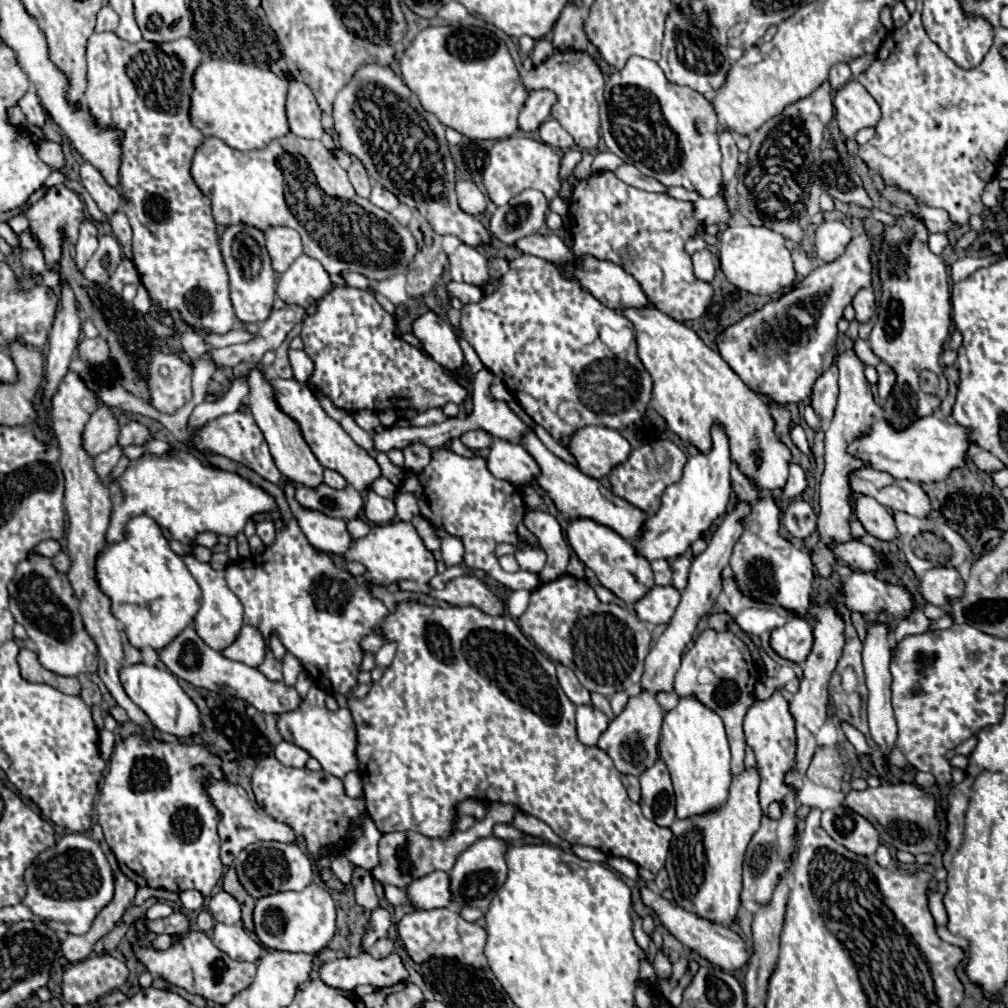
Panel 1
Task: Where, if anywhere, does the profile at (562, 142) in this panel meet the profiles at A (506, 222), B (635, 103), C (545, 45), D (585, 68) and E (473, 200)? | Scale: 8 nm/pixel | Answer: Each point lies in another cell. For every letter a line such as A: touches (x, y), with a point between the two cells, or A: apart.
A: apart
B: apart
C: apart
D: touches (564, 129)
E: apart

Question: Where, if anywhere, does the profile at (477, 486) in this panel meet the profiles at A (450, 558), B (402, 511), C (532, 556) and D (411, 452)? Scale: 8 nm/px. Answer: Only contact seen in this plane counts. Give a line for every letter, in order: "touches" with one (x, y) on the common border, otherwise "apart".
A: touches (461, 543)
B: touches (411, 493)
C: touches (529, 574)
D: touches (424, 467)

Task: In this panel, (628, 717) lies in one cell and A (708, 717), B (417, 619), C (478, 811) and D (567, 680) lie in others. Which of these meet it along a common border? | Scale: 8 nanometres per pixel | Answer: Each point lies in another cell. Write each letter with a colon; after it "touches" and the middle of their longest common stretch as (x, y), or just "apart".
A: touches (660, 734)
B: touches (609, 757)
C: apart
D: apart

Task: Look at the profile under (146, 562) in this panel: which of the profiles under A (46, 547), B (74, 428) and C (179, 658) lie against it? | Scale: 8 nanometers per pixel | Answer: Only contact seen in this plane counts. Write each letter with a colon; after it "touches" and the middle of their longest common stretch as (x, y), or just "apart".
A: apart
B: touches (103, 591)
C: touches (175, 637)

